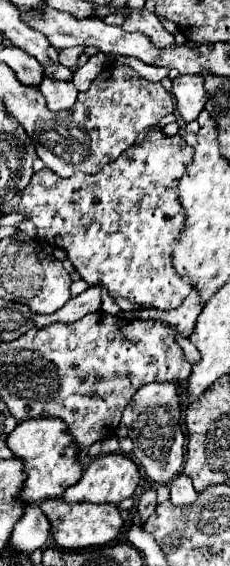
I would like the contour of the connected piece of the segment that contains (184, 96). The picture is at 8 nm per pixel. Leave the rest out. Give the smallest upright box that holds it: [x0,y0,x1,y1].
[171,74,207,122]

